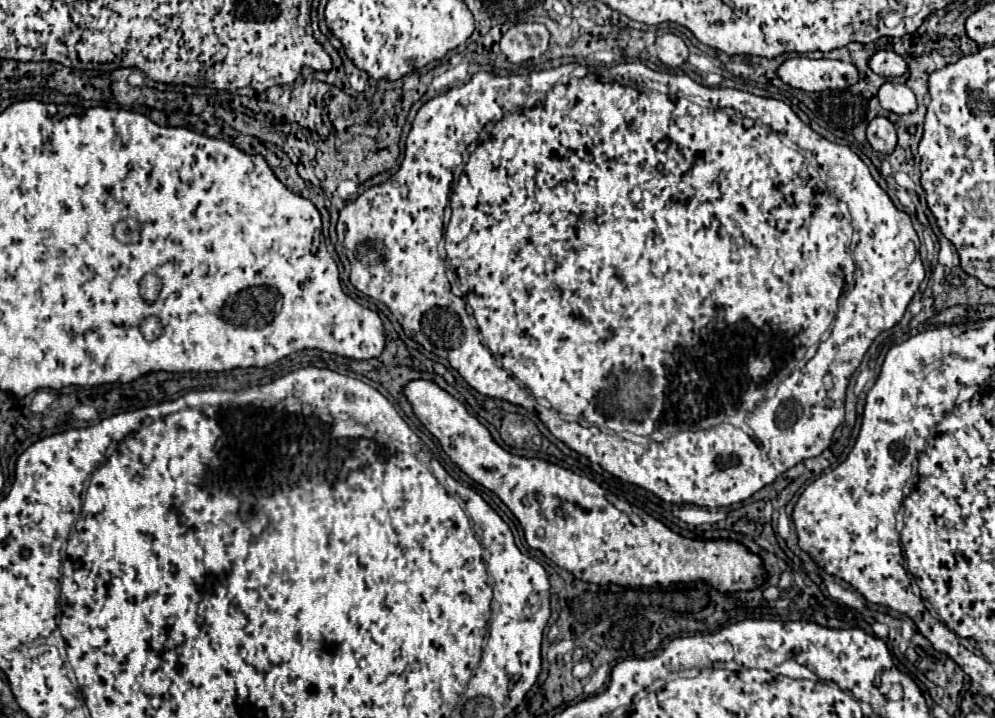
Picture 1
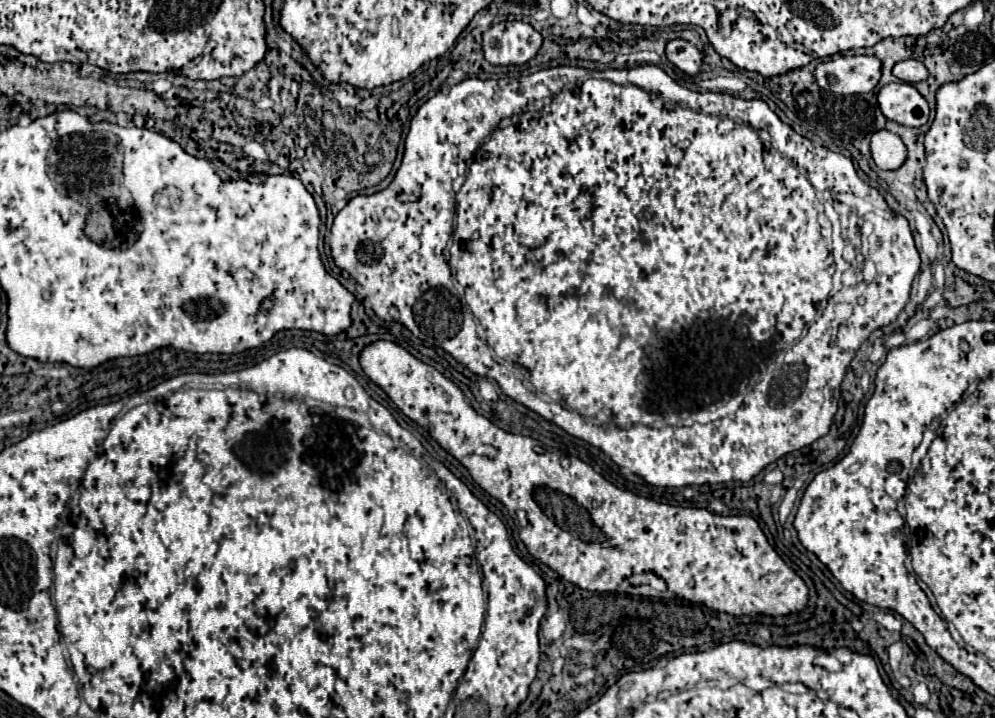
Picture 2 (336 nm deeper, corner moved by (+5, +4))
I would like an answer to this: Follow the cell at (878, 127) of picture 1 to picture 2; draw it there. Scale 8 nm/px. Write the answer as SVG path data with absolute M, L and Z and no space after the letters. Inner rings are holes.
M886 129L874 133L870 147L872 147L872 157L878 165L878 169L894 171L908 157L908 151L906 151L906 145L902 143L902 139Z

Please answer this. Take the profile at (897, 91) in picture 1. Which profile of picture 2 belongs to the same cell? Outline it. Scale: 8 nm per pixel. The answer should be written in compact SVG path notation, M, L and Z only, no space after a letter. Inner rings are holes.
M890 83L878 93L878 103L886 119L906 125L922 127L928 121L928 103L910 83Z

